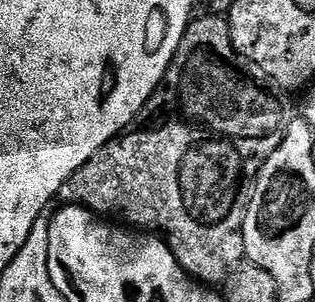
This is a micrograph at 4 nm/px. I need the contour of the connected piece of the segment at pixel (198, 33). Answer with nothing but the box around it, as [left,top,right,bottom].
[58,16,292,284]

